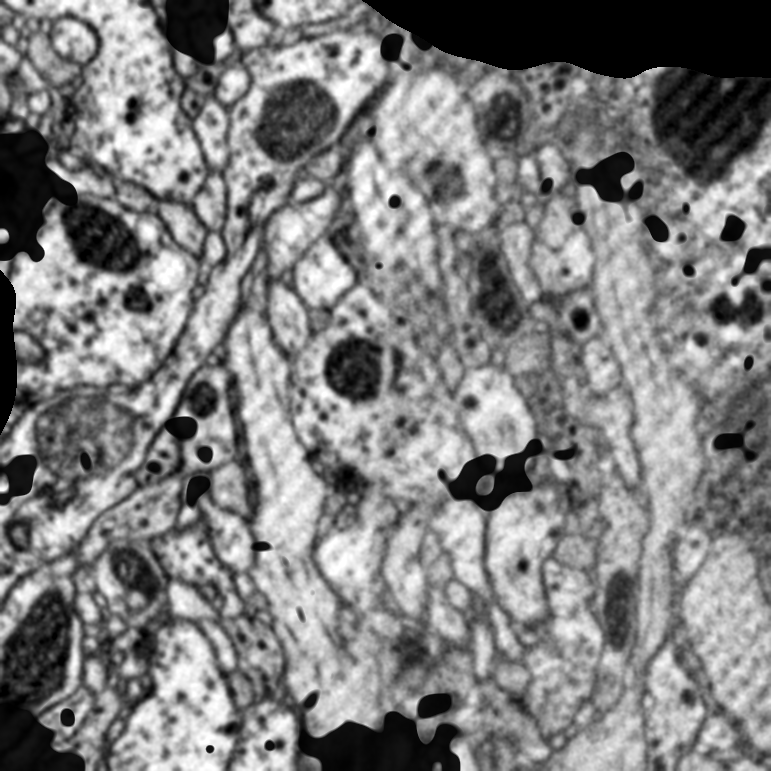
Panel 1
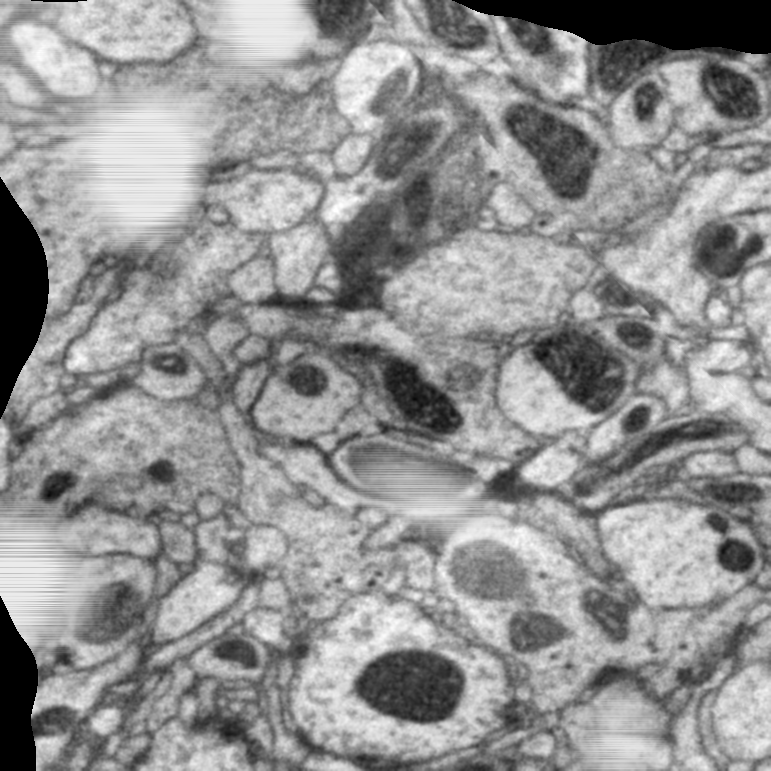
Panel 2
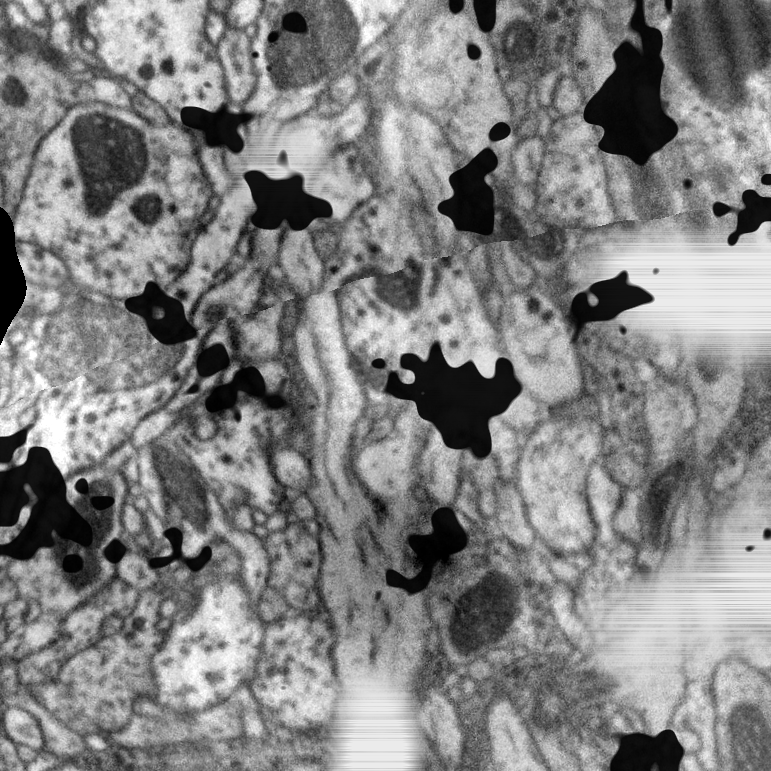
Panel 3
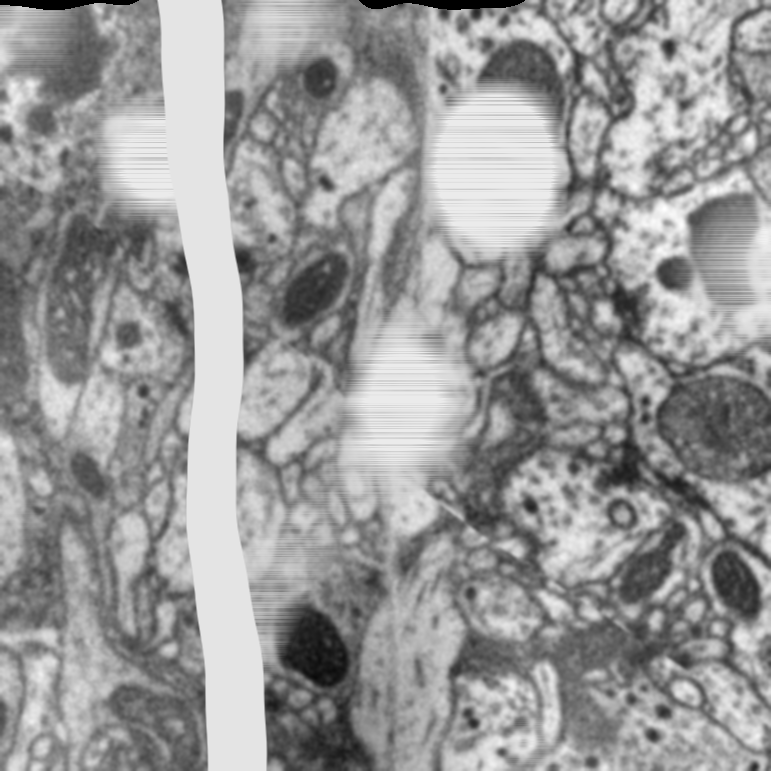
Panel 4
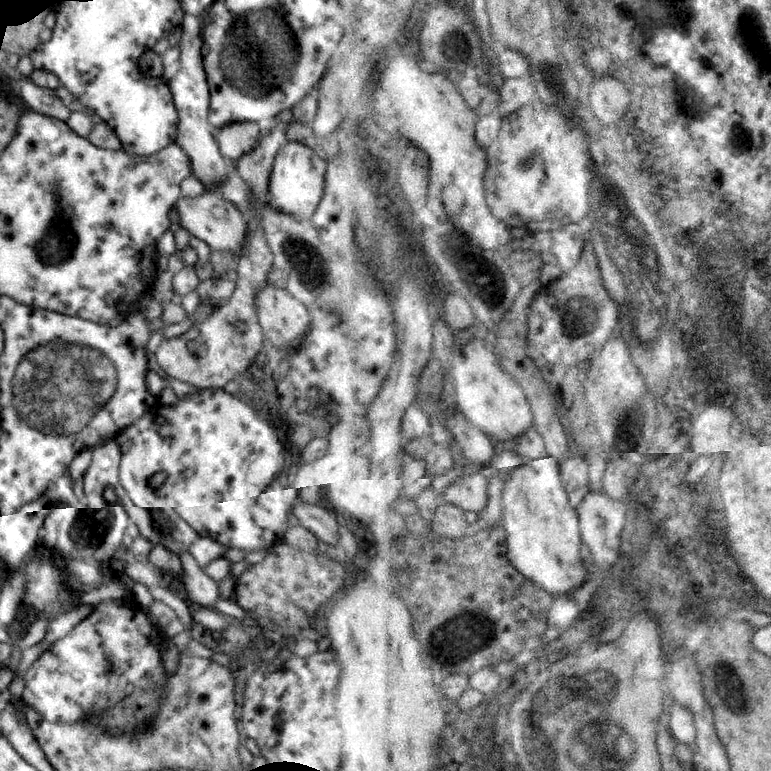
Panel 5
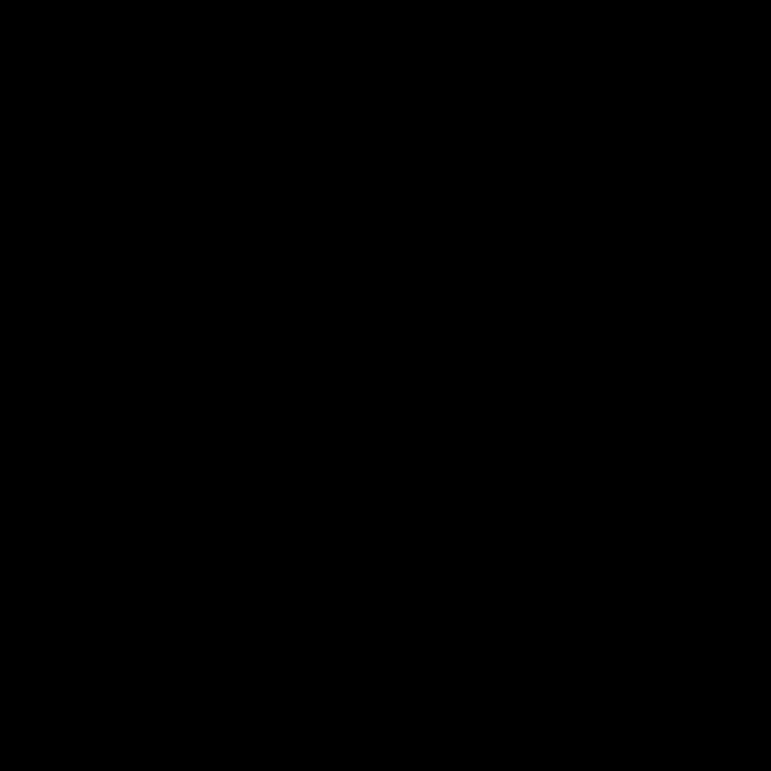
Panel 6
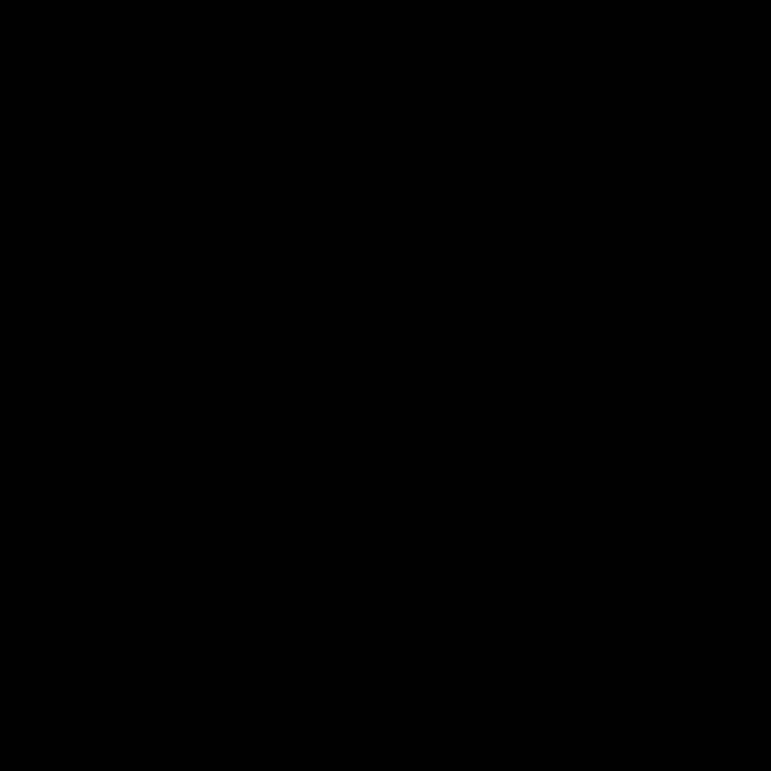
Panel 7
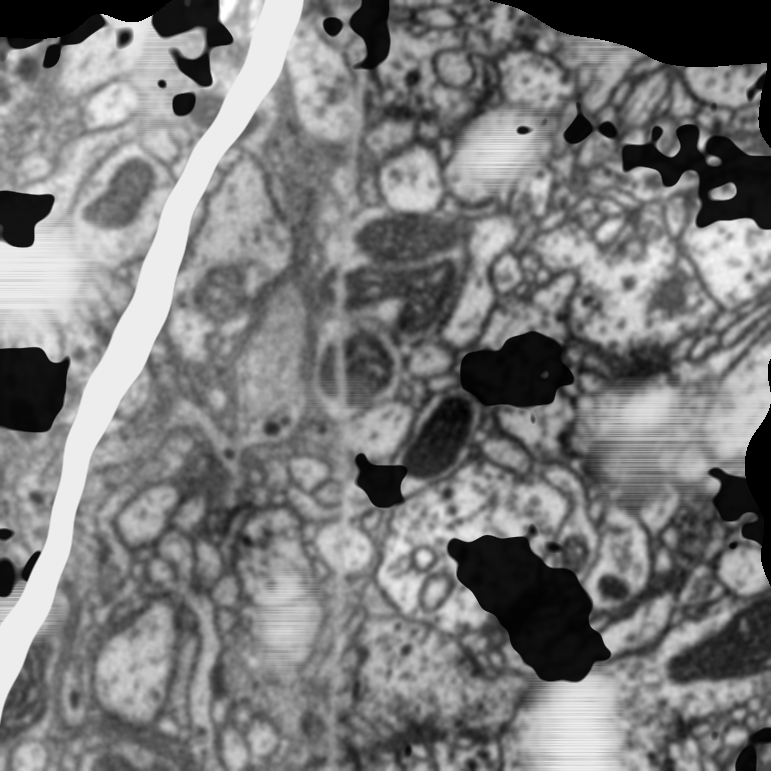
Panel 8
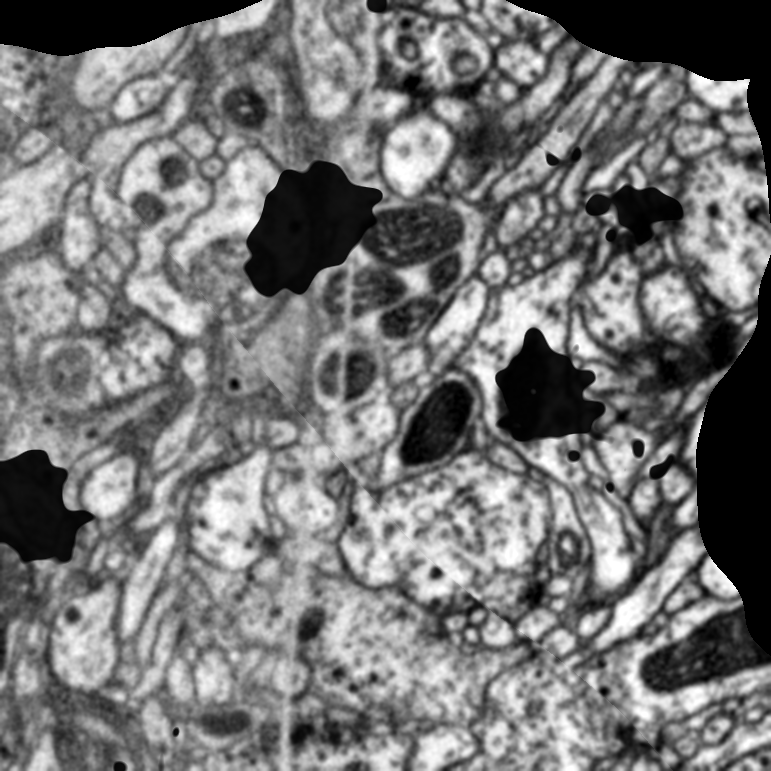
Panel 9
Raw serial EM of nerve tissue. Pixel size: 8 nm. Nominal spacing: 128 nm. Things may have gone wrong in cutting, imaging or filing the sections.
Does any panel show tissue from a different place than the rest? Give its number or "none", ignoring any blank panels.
2

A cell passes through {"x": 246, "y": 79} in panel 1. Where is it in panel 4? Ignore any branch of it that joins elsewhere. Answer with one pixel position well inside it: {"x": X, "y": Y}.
{"x": 592, "y": 81}

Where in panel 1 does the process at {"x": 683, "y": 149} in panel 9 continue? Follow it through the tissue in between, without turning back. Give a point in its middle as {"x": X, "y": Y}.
{"x": 104, "y": 290}

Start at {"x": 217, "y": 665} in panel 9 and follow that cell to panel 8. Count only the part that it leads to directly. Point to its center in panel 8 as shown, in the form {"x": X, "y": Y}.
{"x": 260, "y": 740}

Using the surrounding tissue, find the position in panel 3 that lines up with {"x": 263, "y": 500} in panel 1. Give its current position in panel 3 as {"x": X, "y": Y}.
{"x": 302, "y": 408}

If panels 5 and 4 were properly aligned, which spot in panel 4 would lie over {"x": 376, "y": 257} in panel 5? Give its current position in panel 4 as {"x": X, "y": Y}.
{"x": 394, "y": 295}

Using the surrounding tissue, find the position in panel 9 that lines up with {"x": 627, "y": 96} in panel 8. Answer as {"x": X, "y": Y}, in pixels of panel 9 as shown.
{"x": 629, "y": 94}

